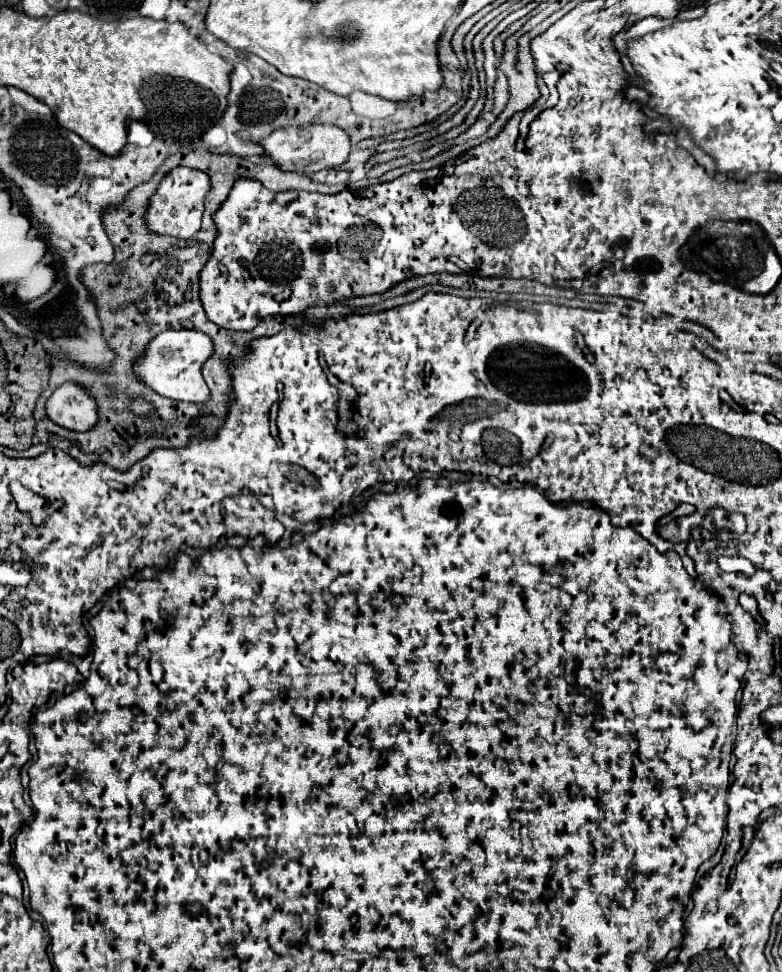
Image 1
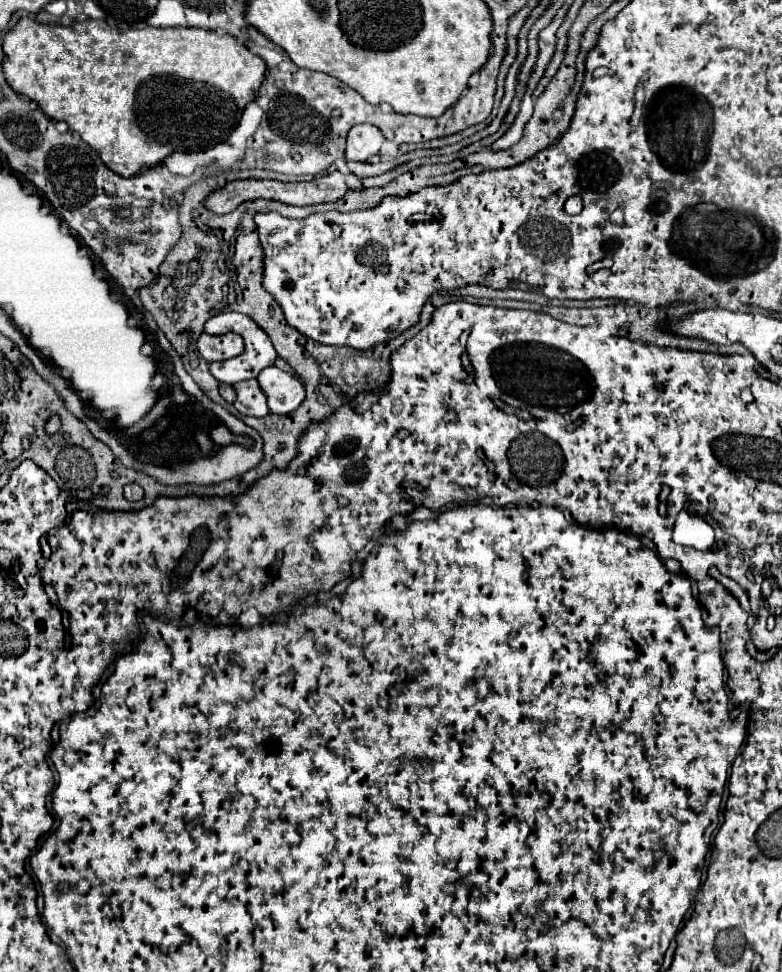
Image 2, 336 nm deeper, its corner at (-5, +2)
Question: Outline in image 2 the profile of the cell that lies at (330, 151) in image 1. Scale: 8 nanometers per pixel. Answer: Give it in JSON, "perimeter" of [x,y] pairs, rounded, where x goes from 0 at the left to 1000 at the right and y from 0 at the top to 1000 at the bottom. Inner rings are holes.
{"perimeter":[[[463,127],[453,129],[445,135],[445,145],[442,145],[442,164],[445,166],[471,166],[473,162],[486,157],[486,149],[491,147],[491,139],[481,129]]]}

